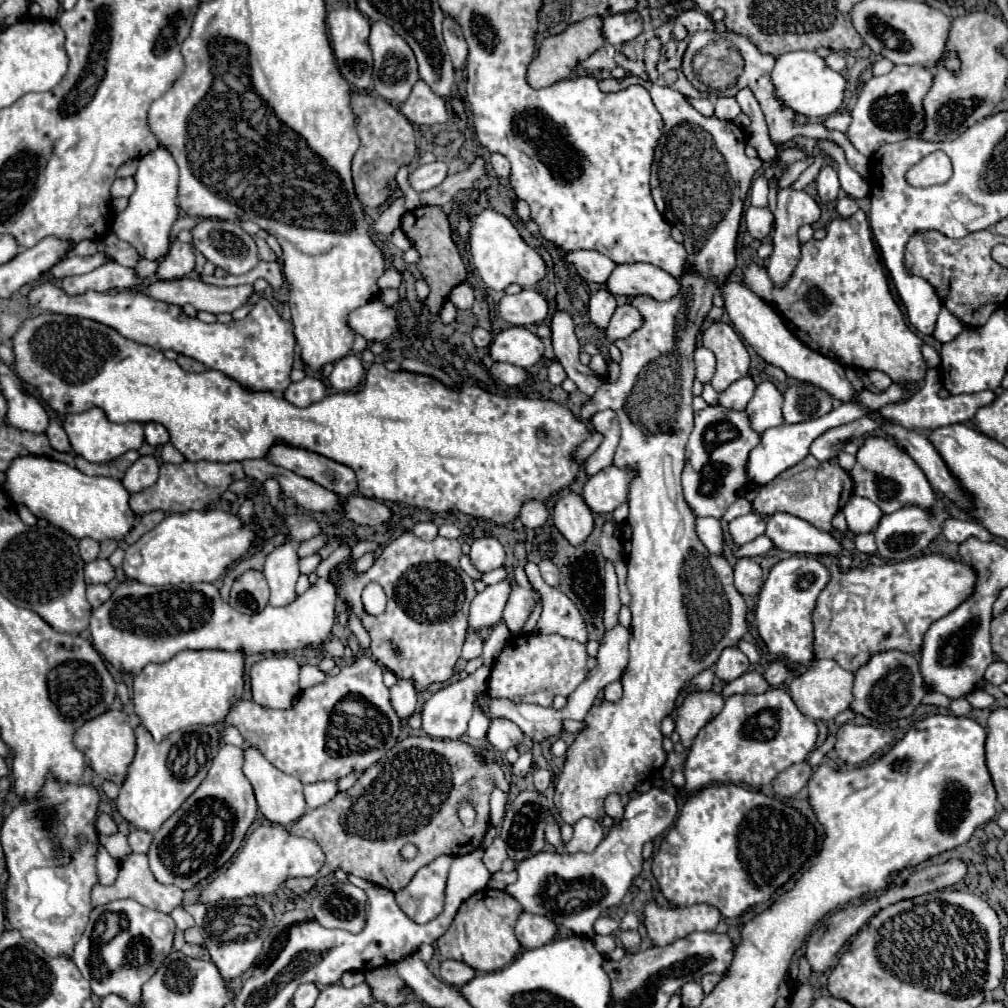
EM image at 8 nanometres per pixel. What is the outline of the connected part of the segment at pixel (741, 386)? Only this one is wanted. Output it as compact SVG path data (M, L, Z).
M744 376L730 384L728 390L720 394L720 406L726 406L730 410L744 410L750 398L754 396L754 390L756 390L754 380L750 376Z

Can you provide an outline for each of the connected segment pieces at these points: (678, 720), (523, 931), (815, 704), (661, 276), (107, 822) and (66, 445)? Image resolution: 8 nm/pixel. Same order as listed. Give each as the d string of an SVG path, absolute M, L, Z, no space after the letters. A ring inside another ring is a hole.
M692 688L688 692L688 696L684 698L684 702L674 708L674 712L670 716L674 718L676 732L680 734L680 740L686 750L690 748L698 730L706 722L710 722L710 718L714 718L714 714L718 714L718 710L722 710L722 702L724 702L724 698L720 694L702 692L702 690Z
M522 912L516 920L514 934L522 944L522 948L538 948L552 942L556 934L556 926L548 918L538 918L530 912Z
M812 660L808 664L806 672L802 672L800 676L796 676L790 682L788 690L802 714L806 714L808 718L814 718L814 720L832 722L840 712L850 708L850 704L854 702L852 688L854 688L854 672L844 670L834 660Z
M618 264L610 278L606 280L606 288L616 296L638 296L646 294L654 300L670 300L678 292L678 280L664 270L652 264Z
M98 814L98 820L96 820L96 828L100 834L114 834L118 828L114 824L114 820L108 816L108 814Z
M50 420L46 436L48 436L50 444L54 446L54 450L60 450L60 452L68 452L70 450L70 440L68 440L64 428L56 420Z

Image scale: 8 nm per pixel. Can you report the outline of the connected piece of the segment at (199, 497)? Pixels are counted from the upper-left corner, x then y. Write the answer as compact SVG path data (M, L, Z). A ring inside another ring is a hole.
M182 462L182 464L162 464L160 466L160 478L154 486L144 488L130 498L132 510L140 516L152 510L164 510L166 514L178 514L186 510L204 510L212 502L216 502L222 492L228 488L230 482L242 480L244 470L240 462Z

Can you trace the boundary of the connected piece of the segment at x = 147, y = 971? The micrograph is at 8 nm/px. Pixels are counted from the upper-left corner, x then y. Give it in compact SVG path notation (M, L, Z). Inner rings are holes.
M114 900L104 906L96 906L90 914L90 922L74 948L74 964L82 976L90 982L92 992L100 998L116 994L130 1004L142 1002L142 986L148 982L164 958L172 950L176 924L170 914L146 908L136 900ZM112 914L118 920L118 934L108 942L106 930L112 926Z

